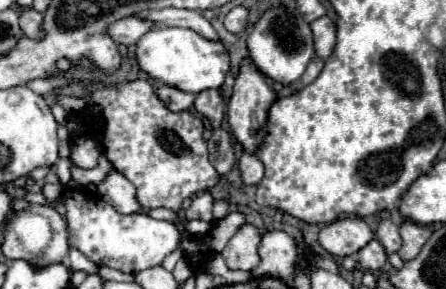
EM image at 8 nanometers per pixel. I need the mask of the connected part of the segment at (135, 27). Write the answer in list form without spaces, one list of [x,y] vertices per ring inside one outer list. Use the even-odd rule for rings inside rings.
[[[124,17],[118,19],[114,23],[110,23],[106,27],[106,35],[114,41],[114,43],[122,43],[122,45],[134,45],[144,33],[148,33],[154,25],[150,21],[140,21],[136,17]]]

